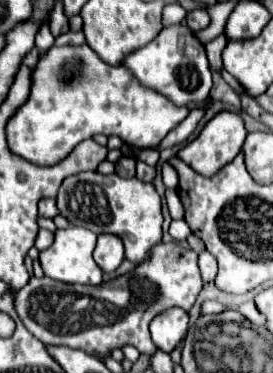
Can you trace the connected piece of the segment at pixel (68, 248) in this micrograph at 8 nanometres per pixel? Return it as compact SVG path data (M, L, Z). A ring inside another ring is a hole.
M70 226L70 228L62 228L54 232L54 244L40 252L40 264L44 268L44 274L60 280L60 282L68 282L68 284L100 284L102 282L102 270L100 266L94 262L92 252L96 246L96 234L88 228L82 226Z

